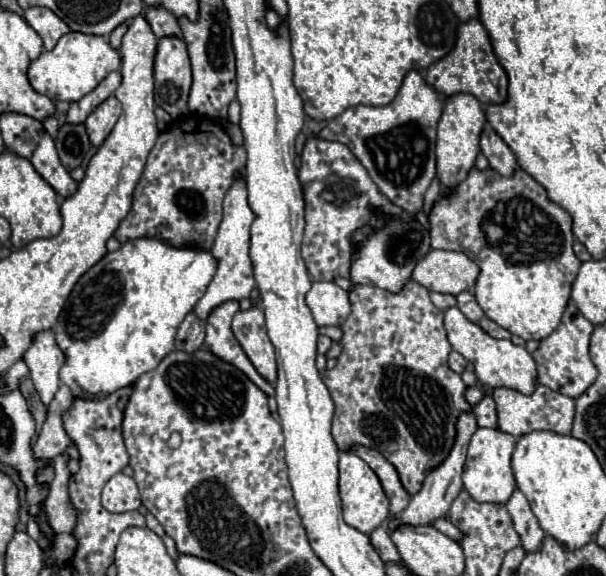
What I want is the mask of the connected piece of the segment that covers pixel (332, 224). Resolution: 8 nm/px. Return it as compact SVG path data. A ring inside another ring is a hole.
M309 137L305 141L301 153L301 169L299 181L305 187L305 239L301 247L303 261L309 269L311 279L327 279L349 277L351 267L351 251L353 245L349 241L351 231L361 225L373 225L375 229L383 227L383 219L369 211L369 205L381 207L385 213L397 215L401 219L413 219L405 211L399 211L377 187L371 183L365 167L355 159L351 149L337 141L327 141L321 137Z

